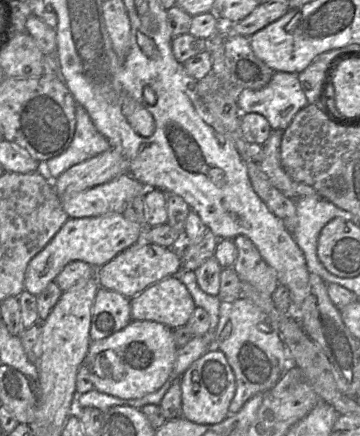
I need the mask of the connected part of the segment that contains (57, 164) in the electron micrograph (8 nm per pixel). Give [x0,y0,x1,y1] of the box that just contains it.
[37,104,110,180]

